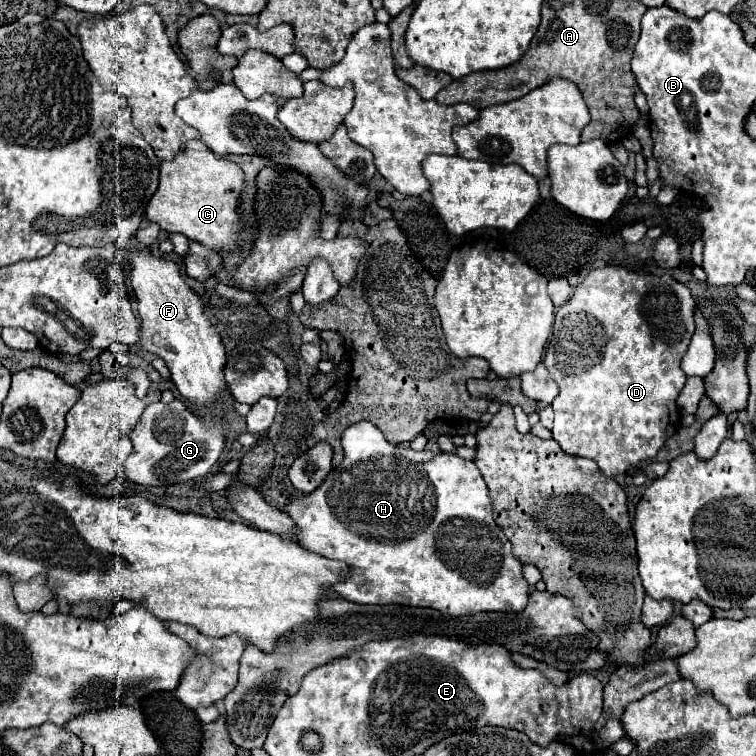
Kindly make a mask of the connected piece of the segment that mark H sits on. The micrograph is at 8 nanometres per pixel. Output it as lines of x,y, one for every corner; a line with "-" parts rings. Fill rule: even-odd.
360,421
350,425
344,433
342,433
342,447
344,447
344,463
336,469
332,469
332,473
324,479
324,483
310,495
300,497
300,499
292,499
290,505
284,509
296,523
296,537
298,543
312,551
318,553
322,557
330,557
330,559
342,559
346,561
352,571
348,575
346,581
338,583
334,589
336,593
340,593
344,599
354,601
354,603
370,603
370,605
410,605
410,607
432,607
438,609
446,615
458,617
458,615
474,615
480,611
522,611
522,607
526,607
528,603
528,583
522,577
522,563
514,557
512,553
512,543
506,539
506,535
502,533
502,529
496,525
496,521
492,519
492,505
490,505
490,497
488,497
488,489
486,483
478,471
478,467
472,461
460,459
452,453
430,453
430,451
414,451
410,447
396,447
390,445
382,431
378,427
374,427
368,421
-
450,519
462,519
468,523
448,523

